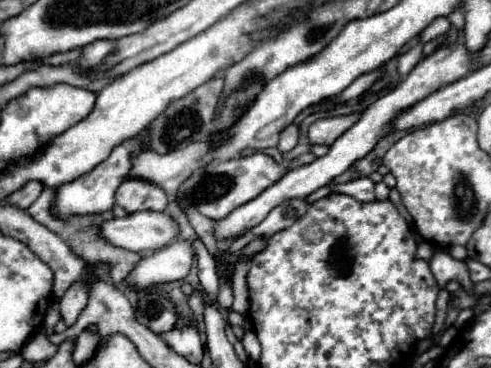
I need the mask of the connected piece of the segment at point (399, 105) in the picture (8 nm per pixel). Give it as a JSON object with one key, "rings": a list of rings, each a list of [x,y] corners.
{"rings":[[[453,9],[453,13],[447,17],[451,21],[451,25],[459,27],[459,43],[455,43],[455,47],[451,47],[451,51],[447,51],[447,47],[441,47],[441,49],[435,49],[429,57],[421,59],[415,69],[395,87],[391,89],[387,95],[383,97],[377,97],[373,99],[373,103],[369,103],[359,121],[347,129],[329,149],[327,155],[315,159],[313,163],[309,165],[301,165],[301,167],[295,167],[295,169],[289,169],[279,181],[275,181],[271,187],[267,187],[261,195],[257,195],[255,199],[251,199],[249,203],[245,203],[243,207],[237,207],[229,217],[221,219],[215,223],[215,239],[229,239],[229,237],[239,237],[241,233],[245,233],[247,229],[255,227],[257,223],[261,223],[267,213],[281,205],[283,201],[287,199],[295,199],[295,197],[307,197],[311,195],[313,191],[317,191],[319,187],[331,183],[335,177],[339,177],[341,173],[345,173],[347,169],[351,169],[357,161],[361,161],[369,151],[373,151],[373,147],[385,137],[391,133],[393,129],[393,121],[407,109],[411,109],[415,103],[423,101],[427,95],[435,93],[437,89],[441,89],[443,85],[449,85],[461,77],[465,77],[471,69],[471,63],[467,63],[467,51],[463,51],[463,13],[459,9]]]}

